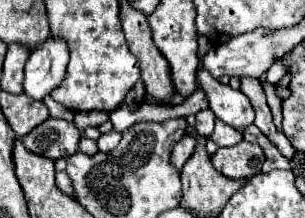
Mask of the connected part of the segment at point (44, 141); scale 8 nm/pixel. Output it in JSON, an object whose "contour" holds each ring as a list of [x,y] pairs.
{"contour":[[[48,118],[32,132],[28,132],[22,138],[22,142],[30,152],[38,156],[44,156],[50,160],[68,158],[78,150],[80,130],[74,126],[74,122]]]}

